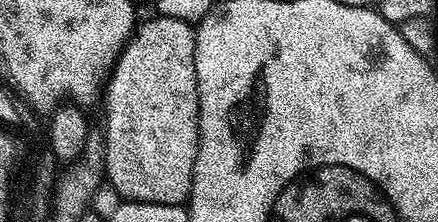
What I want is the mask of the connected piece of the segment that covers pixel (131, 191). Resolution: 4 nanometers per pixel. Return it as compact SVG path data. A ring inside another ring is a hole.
M153 16L132 31L106 83L104 102L104 172L107 185L130 202L184 206L192 191L194 160L200 143L200 105L196 83L196 31L193 23Z

